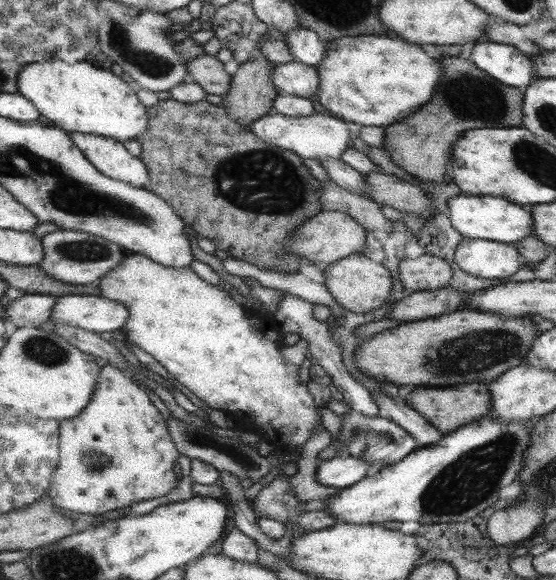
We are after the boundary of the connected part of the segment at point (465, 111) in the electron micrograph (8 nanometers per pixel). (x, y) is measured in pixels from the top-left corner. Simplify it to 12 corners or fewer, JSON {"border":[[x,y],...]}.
{"border":[[439,56],[430,101],[383,127],[383,150],[440,183],[458,138],[522,127],[522,92]]}

